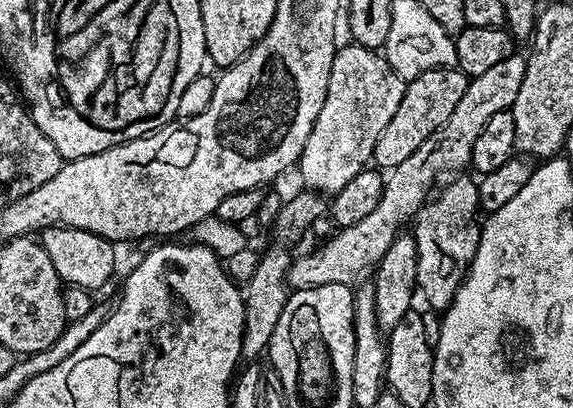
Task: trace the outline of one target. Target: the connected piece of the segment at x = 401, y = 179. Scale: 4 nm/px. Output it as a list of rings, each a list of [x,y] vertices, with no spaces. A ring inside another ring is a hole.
[[[513,53],[479,76],[471,78],[464,89],[464,97],[460,97],[456,109],[452,109],[452,117],[448,117],[448,121],[444,121],[444,125],[440,125],[440,129],[436,129],[436,133],[432,133],[432,137],[428,137],[428,141],[424,141],[424,145],[420,145],[420,149],[416,149],[412,157],[400,161],[400,165],[396,165],[385,176],[380,205],[372,209],[372,213],[368,213],[364,221],[356,221],[335,230],[323,242],[327,243],[316,248],[311,255],[302,255],[299,259],[297,256],[290,265],[289,286],[297,289],[337,283],[350,285],[361,280],[361,275],[366,270],[367,274],[377,267],[384,253],[388,253],[388,245],[392,245],[397,235],[403,234],[405,227],[402,226],[406,222],[409,224],[417,216],[418,210],[431,198],[435,190],[434,182],[441,175],[465,172],[462,170],[470,167],[472,145],[476,145],[476,137],[480,137],[484,125],[488,125],[494,114],[513,108],[516,97],[520,94],[520,84],[524,82],[526,61],[525,54]]]

